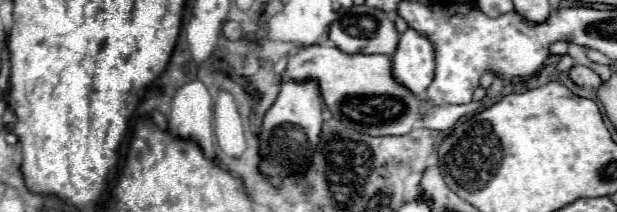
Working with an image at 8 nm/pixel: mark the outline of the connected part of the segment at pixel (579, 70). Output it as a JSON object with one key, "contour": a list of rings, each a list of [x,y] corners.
{"contour":[[[573,65],[567,75],[579,87],[597,87],[597,83],[601,83],[601,77],[593,69],[583,65]]]}

